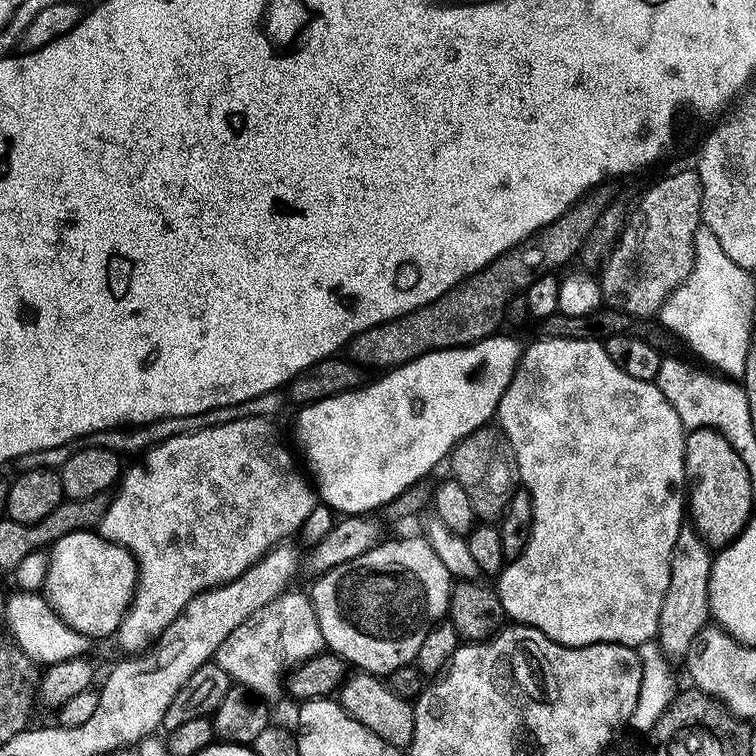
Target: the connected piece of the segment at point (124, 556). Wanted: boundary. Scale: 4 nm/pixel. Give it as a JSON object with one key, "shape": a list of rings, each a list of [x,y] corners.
{"shape":[[[98,530],[66,534],[49,544],[41,563],[38,592],[65,627],[85,638],[111,633],[132,588],[132,560],[124,549]]]}

